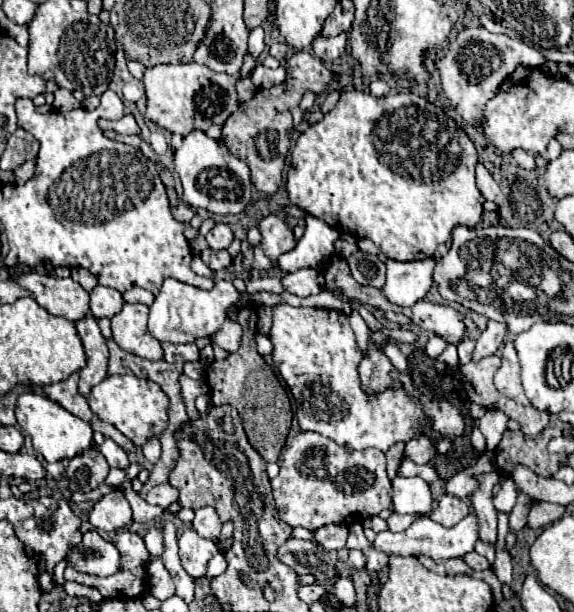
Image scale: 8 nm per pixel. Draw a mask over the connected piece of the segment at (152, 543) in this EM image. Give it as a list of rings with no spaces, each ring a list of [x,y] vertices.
[[[147,527],[145,535],[143,535],[143,541],[145,541],[147,551],[153,557],[161,557],[163,555],[163,551],[165,551],[165,545],[163,545],[163,529],[159,529],[159,527]]]

